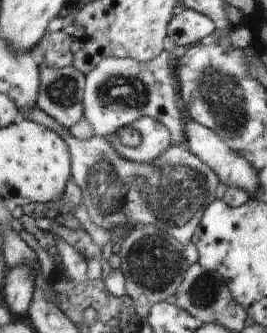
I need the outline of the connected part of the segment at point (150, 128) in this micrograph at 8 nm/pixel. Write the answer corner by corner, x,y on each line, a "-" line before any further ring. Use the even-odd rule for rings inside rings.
140,117
130,125
130,128
135,129
140,135
140,145
137,147
122,144
118,133
106,137
106,141
122,159
140,164
152,163
171,145
168,129
152,117

